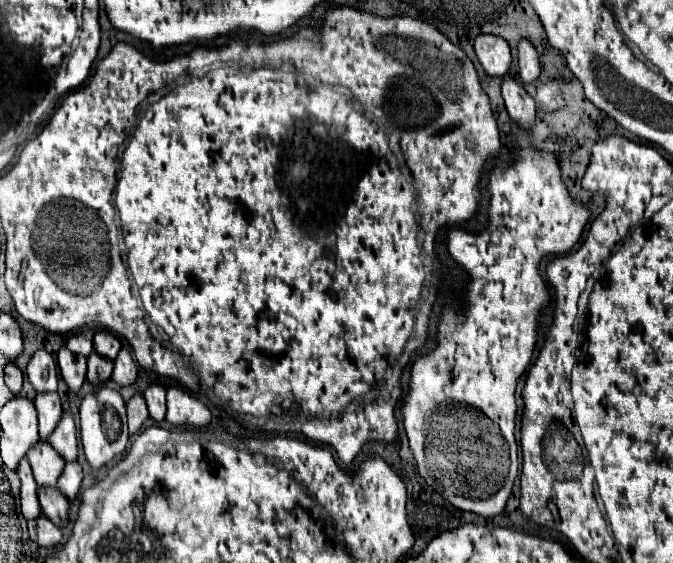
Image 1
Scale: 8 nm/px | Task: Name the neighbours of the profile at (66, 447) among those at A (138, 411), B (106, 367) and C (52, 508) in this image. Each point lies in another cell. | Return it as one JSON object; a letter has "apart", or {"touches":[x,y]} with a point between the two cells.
{"A":"apart","B":"apart","C":"apart"}

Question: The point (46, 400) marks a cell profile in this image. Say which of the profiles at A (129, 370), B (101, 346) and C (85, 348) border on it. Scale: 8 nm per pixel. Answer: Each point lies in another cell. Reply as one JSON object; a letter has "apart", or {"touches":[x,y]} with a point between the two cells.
{"A":"apart","B":"apart","C":"apart"}

